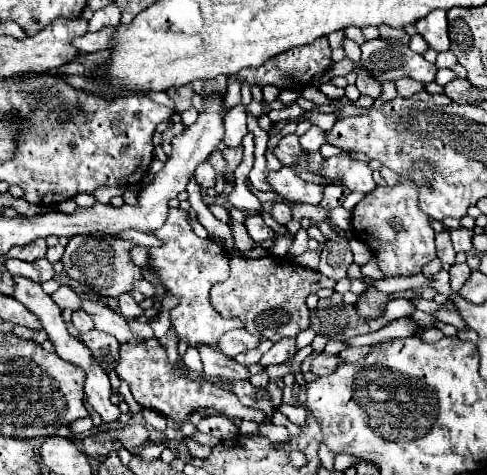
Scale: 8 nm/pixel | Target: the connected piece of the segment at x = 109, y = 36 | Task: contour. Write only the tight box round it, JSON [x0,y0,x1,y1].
[75,26,115,52]

